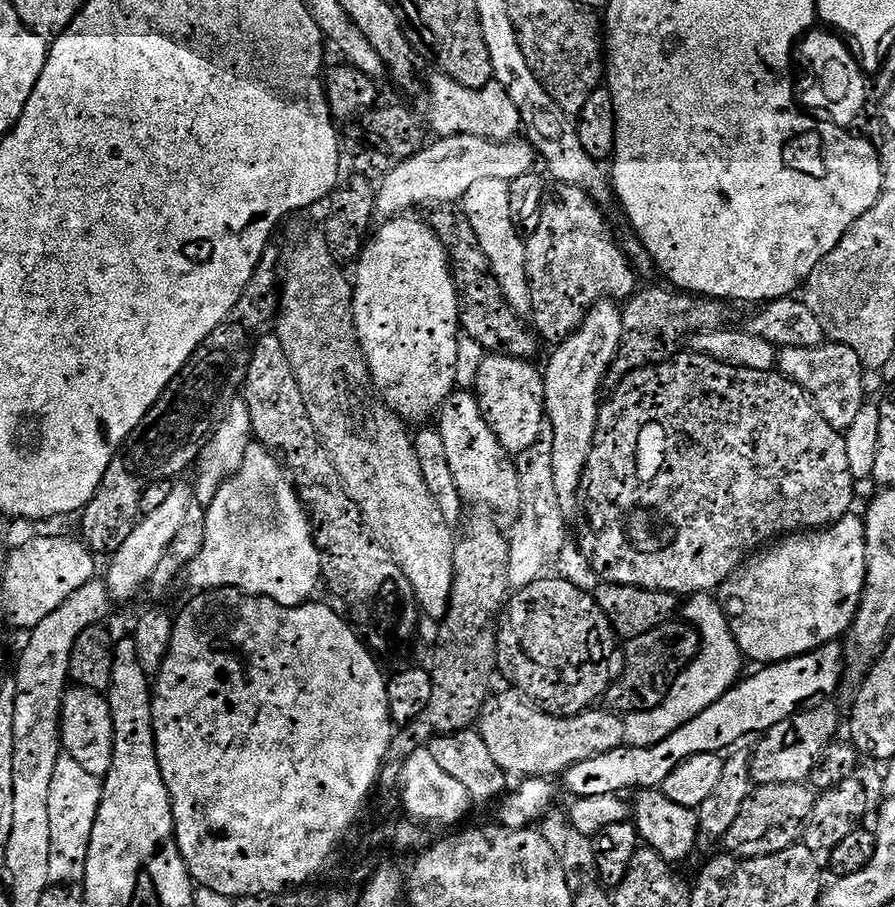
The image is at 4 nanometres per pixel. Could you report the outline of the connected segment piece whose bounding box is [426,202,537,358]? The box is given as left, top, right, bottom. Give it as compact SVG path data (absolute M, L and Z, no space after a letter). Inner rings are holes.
M459 203L438 204L426 216L427 224L432 227L436 237L448 250L448 259L456 281L460 298L460 327L472 340L477 340L484 350L499 350L506 356L532 358L536 352L537 341L531 331L524 332L518 322L516 311L504 297L502 286L492 272L492 263L486 258L478 242L478 234L470 226L470 218ZM532 336L533 340L532 341ZM536 343L536 344L535 344Z

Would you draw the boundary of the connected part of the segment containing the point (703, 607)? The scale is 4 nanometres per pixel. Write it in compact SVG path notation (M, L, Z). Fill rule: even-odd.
M695 593L683 605L683 619L691 624L700 636L699 654L680 672L671 684L663 702L654 710L630 713L623 717L624 741L629 747L649 748L668 738L674 730L692 721L702 710L708 709L739 683L742 676L742 653L732 644L728 620L723 616L723 608L711 593Z

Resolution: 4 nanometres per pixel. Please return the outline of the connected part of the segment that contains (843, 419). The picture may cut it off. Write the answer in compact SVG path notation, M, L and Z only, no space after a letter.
M825 342L816 347L783 349L778 362L781 375L795 382L815 403L820 404L823 417L829 423L844 428L857 420L864 404L866 370L856 351L845 344Z

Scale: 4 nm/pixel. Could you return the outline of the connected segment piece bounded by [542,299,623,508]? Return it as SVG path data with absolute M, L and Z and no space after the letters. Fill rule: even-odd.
M599 300L588 312L579 330L553 349L554 354L542 374L545 417L550 432L552 428L553 440L548 466L554 470L558 498L565 508L572 508L576 500L578 502L581 478L588 464L600 416L600 397L597 394L621 345L622 312L617 301Z

